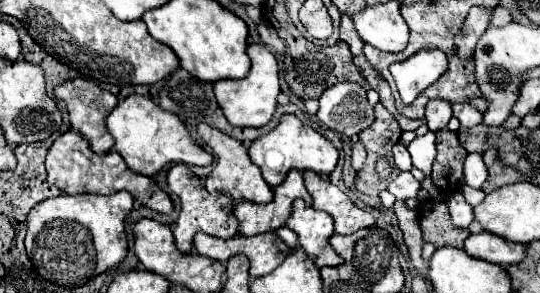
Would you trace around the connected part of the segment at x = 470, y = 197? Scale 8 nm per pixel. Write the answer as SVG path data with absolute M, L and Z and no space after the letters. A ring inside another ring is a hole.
M465 186L465 188L463 188L463 196L465 196L465 202L467 202L471 208L475 208L477 204L483 202L485 192L483 192L483 190L473 190L473 188Z

